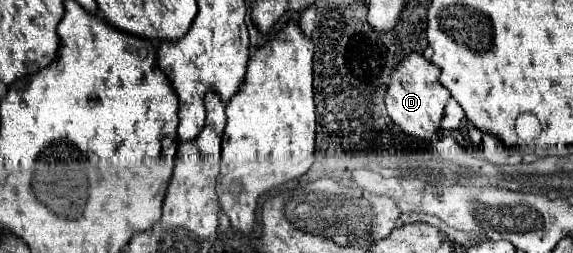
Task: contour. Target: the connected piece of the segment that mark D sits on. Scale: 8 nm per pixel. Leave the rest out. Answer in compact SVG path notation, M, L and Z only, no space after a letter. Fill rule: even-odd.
M409 53L391 75L385 95L385 107L391 121L399 125L405 135L431 141L431 137L441 127L443 109L449 99L449 91L439 83L439 69L433 63L429 63L423 55Z

